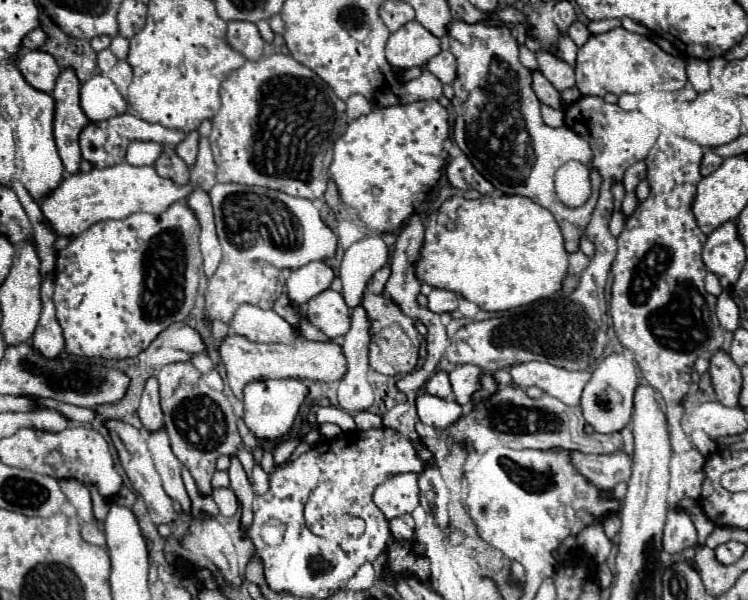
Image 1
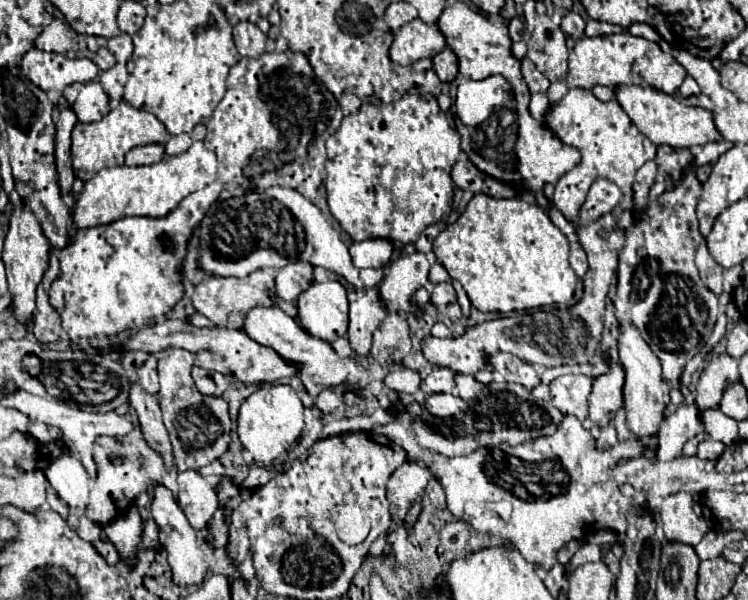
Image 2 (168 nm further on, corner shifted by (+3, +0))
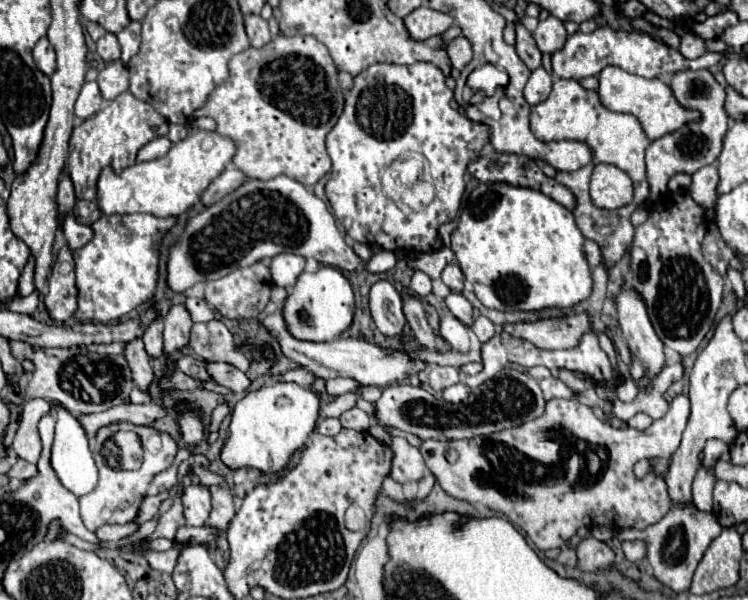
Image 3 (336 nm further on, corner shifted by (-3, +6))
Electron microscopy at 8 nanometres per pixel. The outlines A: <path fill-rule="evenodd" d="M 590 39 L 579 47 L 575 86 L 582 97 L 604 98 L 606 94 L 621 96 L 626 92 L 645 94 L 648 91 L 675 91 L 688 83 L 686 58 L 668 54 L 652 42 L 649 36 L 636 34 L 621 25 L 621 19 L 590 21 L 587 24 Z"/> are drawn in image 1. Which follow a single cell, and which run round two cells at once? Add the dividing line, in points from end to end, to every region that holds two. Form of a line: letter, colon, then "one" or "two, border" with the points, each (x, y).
A: two, border (620, 25), (603, 33), (591, 35)

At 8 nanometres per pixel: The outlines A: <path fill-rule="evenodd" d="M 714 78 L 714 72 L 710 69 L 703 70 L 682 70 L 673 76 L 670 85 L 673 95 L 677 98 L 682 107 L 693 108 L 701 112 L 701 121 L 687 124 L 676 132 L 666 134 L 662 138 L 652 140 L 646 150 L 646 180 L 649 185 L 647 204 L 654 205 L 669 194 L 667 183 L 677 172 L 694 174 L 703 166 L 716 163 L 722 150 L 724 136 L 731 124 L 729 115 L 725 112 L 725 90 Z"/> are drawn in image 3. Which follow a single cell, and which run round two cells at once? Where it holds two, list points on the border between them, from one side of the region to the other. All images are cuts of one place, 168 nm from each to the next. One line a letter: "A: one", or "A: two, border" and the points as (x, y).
A: one

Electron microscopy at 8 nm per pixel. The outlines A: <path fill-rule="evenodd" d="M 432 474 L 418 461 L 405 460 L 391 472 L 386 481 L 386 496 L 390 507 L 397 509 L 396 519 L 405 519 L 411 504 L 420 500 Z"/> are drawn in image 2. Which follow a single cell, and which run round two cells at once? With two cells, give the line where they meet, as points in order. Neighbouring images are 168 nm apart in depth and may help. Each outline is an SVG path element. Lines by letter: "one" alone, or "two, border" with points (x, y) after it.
A: one

